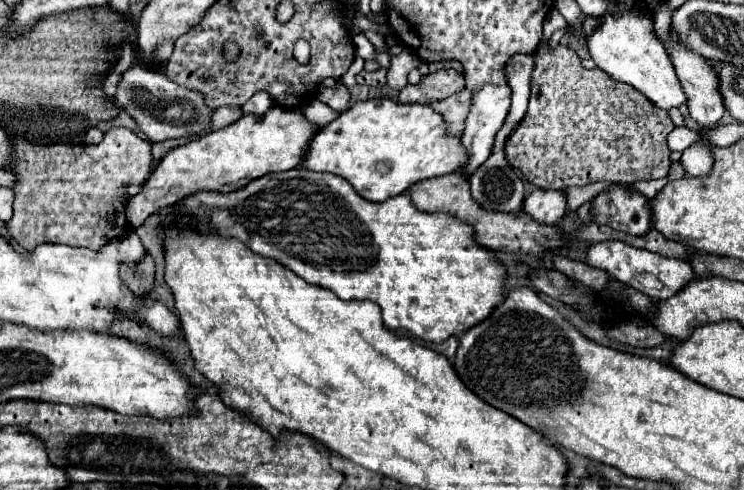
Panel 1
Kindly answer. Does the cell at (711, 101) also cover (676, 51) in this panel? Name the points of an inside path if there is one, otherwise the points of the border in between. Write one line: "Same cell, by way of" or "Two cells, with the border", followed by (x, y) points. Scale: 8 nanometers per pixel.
Same cell, by way of (694, 77)

